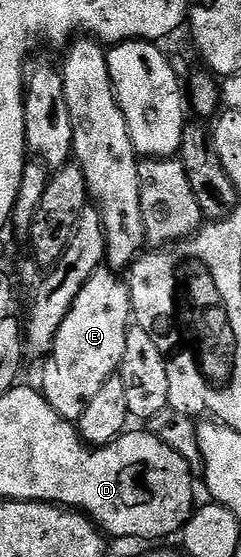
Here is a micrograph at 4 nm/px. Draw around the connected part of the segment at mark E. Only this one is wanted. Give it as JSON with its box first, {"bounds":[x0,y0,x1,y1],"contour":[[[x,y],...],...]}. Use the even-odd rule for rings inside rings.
{"bounds":[41,267,133,422],"contour":[[[100,267],[93,275],[89,275],[89,283],[85,283],[85,287],[81,287],[81,295],[73,299],[73,307],[69,315],[65,315],[65,323],[61,323],[61,331],[57,331],[57,339],[53,339],[51,352],[45,358],[47,366],[43,369],[41,384],[43,398],[50,403],[53,411],[57,411],[57,415],[67,421],[78,422],[85,407],[89,407],[89,402],[96,397],[97,391],[101,391],[101,387],[105,387],[108,379],[118,374],[119,364],[123,362],[125,339],[127,330],[133,324],[133,314],[130,284],[119,277],[122,276],[110,267]]]}

